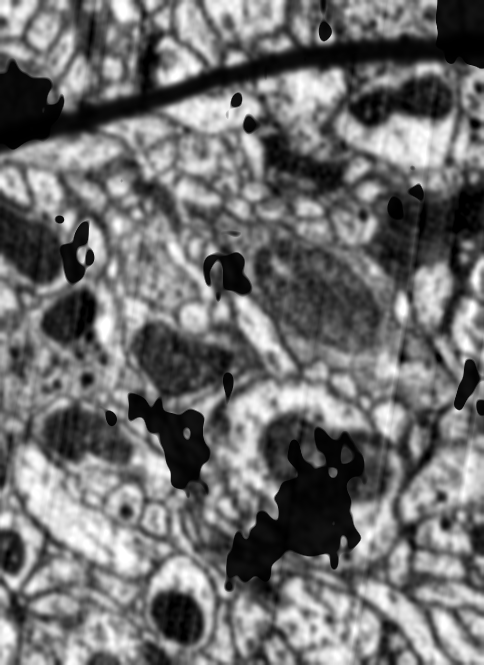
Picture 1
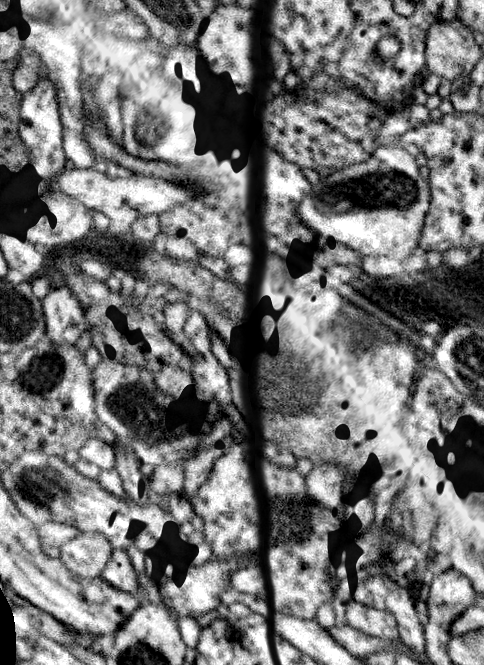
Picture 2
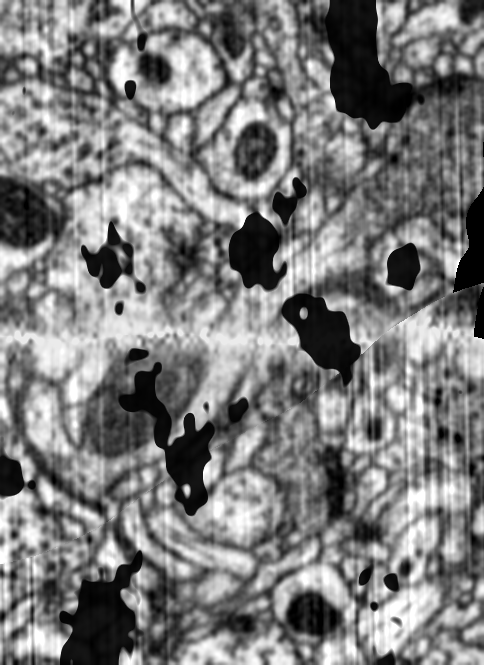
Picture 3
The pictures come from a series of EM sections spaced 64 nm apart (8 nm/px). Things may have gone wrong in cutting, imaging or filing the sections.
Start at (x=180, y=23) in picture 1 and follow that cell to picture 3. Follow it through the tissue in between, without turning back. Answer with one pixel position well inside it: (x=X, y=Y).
(x=213, y=113)

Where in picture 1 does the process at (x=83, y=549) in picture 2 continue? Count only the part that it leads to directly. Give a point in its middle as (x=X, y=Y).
(x=125, y=505)

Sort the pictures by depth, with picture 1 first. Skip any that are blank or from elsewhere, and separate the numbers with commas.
1, 2, 3

